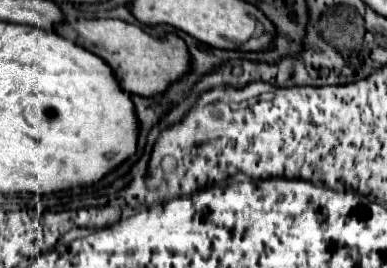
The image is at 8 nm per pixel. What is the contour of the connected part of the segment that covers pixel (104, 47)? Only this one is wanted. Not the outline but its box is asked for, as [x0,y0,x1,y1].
[57,18,191,96]

